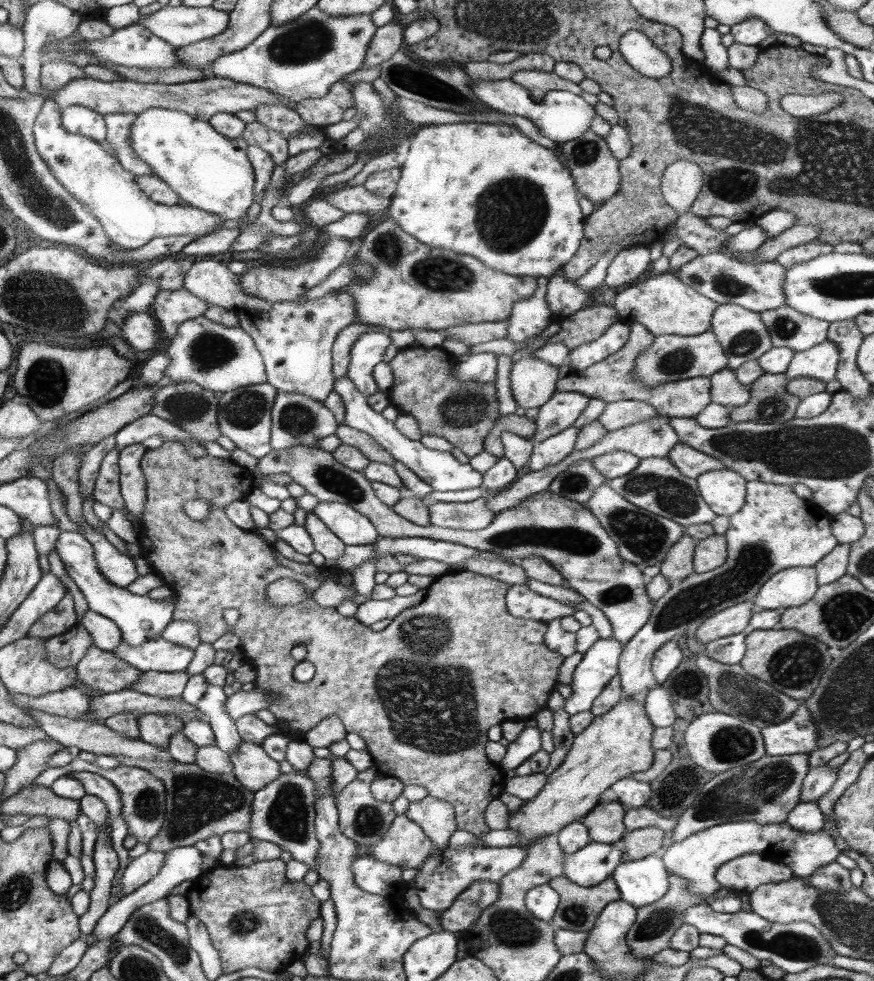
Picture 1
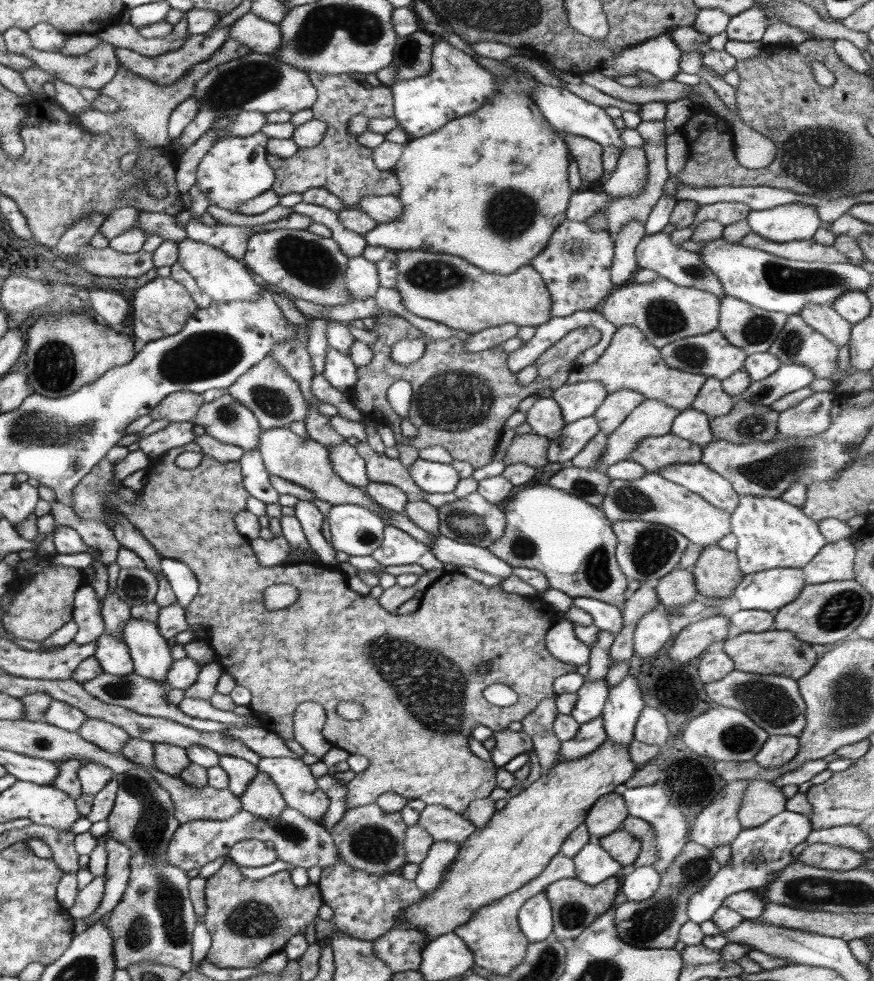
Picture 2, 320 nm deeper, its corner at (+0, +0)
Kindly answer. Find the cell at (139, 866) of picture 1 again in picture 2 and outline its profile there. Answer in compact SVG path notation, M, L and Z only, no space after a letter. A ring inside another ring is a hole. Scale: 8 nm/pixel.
M289 806L272 819L258 819L252 813L242 810L228 820L192 820L182 824L170 839L167 859L182 872L201 869L209 862L227 856L231 846L237 842L250 839L274 842L278 859L290 863L293 867L310 868L318 865L323 869L335 865L341 859L331 833L318 822L310 820Z

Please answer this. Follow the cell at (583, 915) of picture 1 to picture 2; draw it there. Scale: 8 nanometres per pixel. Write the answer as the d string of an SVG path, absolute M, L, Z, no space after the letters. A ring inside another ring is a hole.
M611 876L594 886L574 878L562 878L549 884L544 892L550 901L553 914L553 932L558 940L575 939L586 927L590 926L599 916L614 906L620 882L618 876Z

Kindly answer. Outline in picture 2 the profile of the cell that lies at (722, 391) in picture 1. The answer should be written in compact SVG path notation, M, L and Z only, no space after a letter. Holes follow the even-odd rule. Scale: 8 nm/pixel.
M707 377L691 408L714 418L725 416L734 405L733 397L722 390L722 381Z

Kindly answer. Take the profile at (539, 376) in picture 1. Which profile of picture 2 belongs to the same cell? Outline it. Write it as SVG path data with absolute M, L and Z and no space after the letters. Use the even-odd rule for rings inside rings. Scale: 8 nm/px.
M542 397L526 413L526 422L534 433L546 437L552 437L565 425L558 404L552 398Z

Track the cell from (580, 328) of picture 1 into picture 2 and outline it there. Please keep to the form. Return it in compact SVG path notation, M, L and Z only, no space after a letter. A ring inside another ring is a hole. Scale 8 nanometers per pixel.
M379 312L377 315L375 330L378 340L376 344L369 344L373 358L368 365L357 367L357 379L347 392L352 405L377 426L389 424L397 444L411 444L418 450L442 446L452 458L469 461L475 468L491 463L505 422L517 412L520 402L537 389L550 388L554 391L560 388L567 382L570 372L578 368L575 360L601 340L601 333L593 327L570 332L533 362L538 376L532 384L523 387L519 385L517 373L508 368L508 354L502 352L499 346L483 352L466 352L464 342L458 338L428 340L424 354L416 362L398 365L391 359L392 346L400 340L422 339L422 332L390 312ZM399 380L406 380L412 385L407 419L418 428L418 435L412 439L402 435L400 424L403 419L392 410L387 400L388 388Z

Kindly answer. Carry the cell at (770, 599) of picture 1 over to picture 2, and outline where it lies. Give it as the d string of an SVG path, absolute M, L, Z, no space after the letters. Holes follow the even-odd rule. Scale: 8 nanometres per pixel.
M773 568L743 575L734 590L734 598L742 610L766 610L774 613L796 600L804 585L803 569Z

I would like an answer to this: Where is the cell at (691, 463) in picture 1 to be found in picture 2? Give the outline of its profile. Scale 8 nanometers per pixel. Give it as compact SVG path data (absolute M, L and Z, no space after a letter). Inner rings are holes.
M668 433L641 438L627 458L641 464L646 471L657 471L671 464L696 464L701 460L702 449L699 444Z

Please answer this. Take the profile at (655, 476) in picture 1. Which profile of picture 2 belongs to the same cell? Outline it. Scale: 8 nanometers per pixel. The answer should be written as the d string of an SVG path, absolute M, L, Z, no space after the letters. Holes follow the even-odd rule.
M646 471L636 480L611 479L601 509L611 523L619 520L643 520L662 524L683 534L689 542L704 547L717 545L724 536L732 533L731 513L716 508L695 492L666 480L656 471Z

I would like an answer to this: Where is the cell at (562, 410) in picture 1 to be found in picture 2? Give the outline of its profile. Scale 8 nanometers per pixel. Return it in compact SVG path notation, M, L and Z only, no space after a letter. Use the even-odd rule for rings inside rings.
M600 381L564 383L553 391L552 399L558 404L562 421L570 424L596 413L608 396L607 388Z

